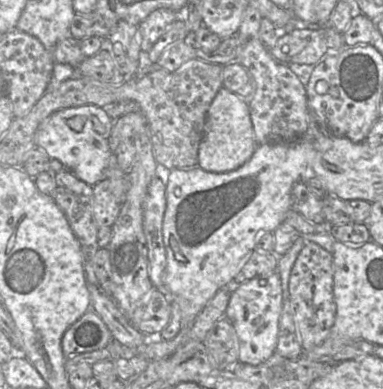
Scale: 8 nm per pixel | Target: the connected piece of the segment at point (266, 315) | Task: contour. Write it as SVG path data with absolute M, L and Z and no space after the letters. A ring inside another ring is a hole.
M277 271L257 276L231 288L225 317L236 331L239 362L256 366L273 355L278 341L282 304L282 286Z

